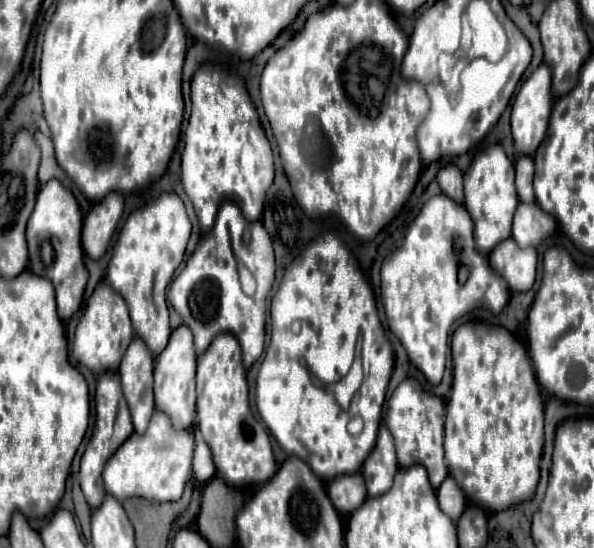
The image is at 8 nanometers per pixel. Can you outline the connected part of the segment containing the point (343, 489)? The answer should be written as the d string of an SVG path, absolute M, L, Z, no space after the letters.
M362 473L340 475L328 483L328 497L342 515L356 511L366 499L366 485Z

